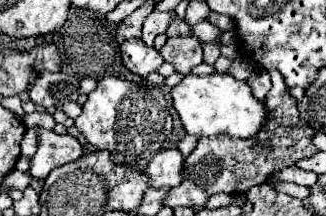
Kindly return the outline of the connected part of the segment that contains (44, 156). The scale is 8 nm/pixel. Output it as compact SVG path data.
M38 130L38 150L30 160L30 176L36 180L48 178L56 166L74 162L82 156L80 142L70 136L58 136L52 130Z

